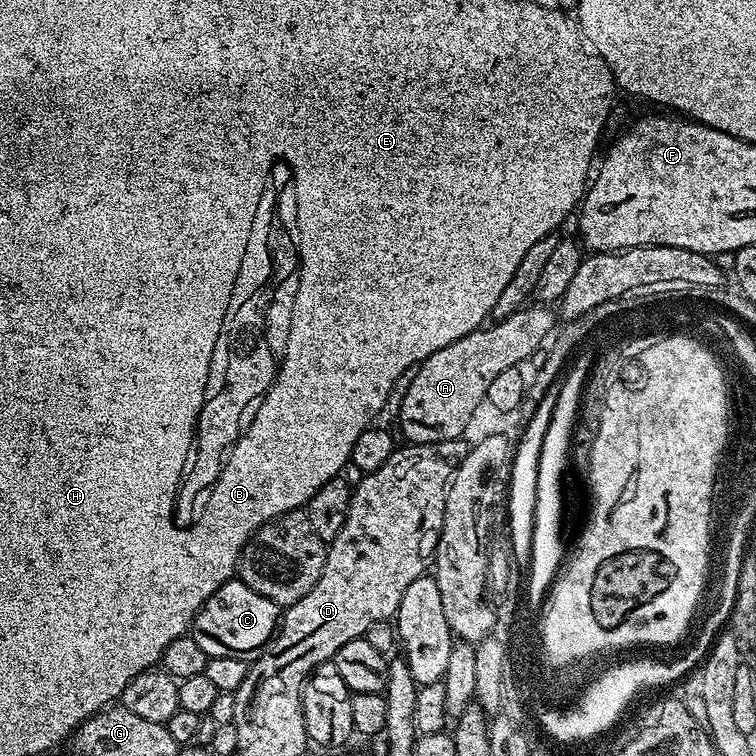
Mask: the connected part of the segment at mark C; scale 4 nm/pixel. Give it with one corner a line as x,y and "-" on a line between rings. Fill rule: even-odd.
233,578
223,581
205,604
201,604
198,614
192,618
190,634
209,658
217,656
251,662
271,648
281,619
281,605
270,602
270,598
262,598
262,594
250,590
239,578

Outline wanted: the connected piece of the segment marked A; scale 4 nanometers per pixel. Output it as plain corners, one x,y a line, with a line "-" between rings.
525,306
520,309
520,311
515,312
514,314
510,314
510,318
506,318
505,320
501,320
499,322
493,323
491,326
493,328
488,328
489,326
481,326
476,329
475,332
471,332
470,334
464,335
462,338
458,338
457,340
449,340
446,346
442,346
437,352
434,354
430,354
429,356
424,357
424,361
419,367
415,369
411,373
410,379
407,381
408,389
404,392
404,397
400,400
400,428
404,431
404,436
409,440
412,444
444,444
447,440
456,440
460,435
463,434
464,431
468,428
468,423
472,420
472,415
475,414
476,411
479,410
480,404
485,403
486,397
488,395
488,391
490,390
490,382
494,382
497,378
502,374
502,370
510,370
511,368
523,365
523,360
527,358
527,356
532,356
536,351
539,350
540,347
544,344
544,339
547,338
548,335
552,332
552,327
555,326
557,317
554,315
552,317
551,307
548,306
536,306
540,308
532,308
533,306

